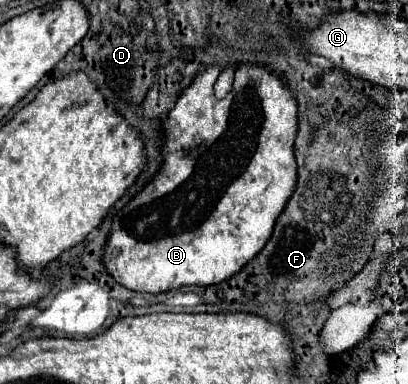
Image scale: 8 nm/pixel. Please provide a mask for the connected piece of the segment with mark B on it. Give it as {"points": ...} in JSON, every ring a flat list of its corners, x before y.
{"points":[[251,65,251,67,239,67,233,79,233,89,231,93,217,101,213,95,213,83,219,77,219,67,207,67,203,73,199,73,193,81,193,85,189,89,185,89,181,93,181,97,177,99,175,107,169,111,167,119,163,121,163,137,165,137,165,149,163,149,163,163,161,169,157,171,157,175,149,181,149,185,145,185,135,197,133,201,129,201,115,217,111,223,111,235,105,243,103,249,103,265,107,267,107,271,113,275,113,279,131,289,131,291,141,291,141,293,165,293,171,289,181,289,181,287,193,287,193,285,215,285,221,283,225,279,231,279,235,273,239,273,267,243,267,239,271,237,273,225,277,221,277,217,281,215,287,199,291,197,291,193,295,191,295,183,297,183,297,167,295,167,295,157,293,157,293,141,297,135,297,119,295,119,295,99,291,97,291,93,287,91,287,87,281,83,279,77,271,75,267,69,259,67,259,65]]}

